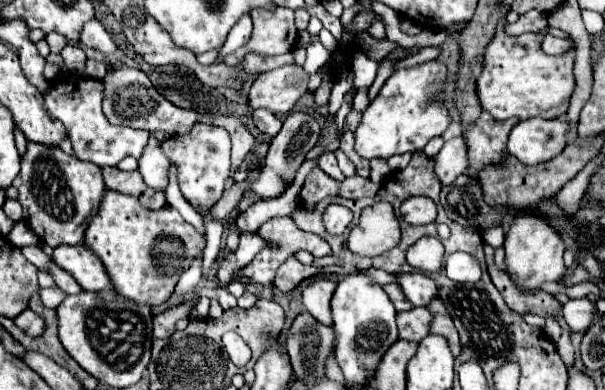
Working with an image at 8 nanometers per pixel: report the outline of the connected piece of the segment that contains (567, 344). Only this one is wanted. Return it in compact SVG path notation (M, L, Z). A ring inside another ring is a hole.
M560 314L560 318L558 318L558 322L560 322L560 326L562 326L562 336L560 336L560 340L556 342L556 348L558 348L558 352L560 352L562 362L564 362L568 368L572 368L572 366L574 366L574 346L572 346L572 342L570 342L568 326L566 326L564 318L562 318L562 314Z

